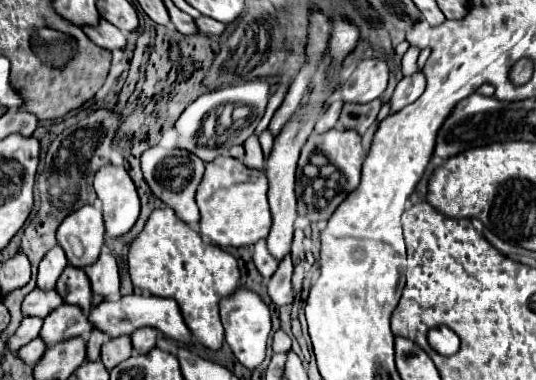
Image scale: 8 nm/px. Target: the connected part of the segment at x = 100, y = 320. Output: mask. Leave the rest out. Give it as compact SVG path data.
M131 294L131 296L123 296L117 302L105 300L97 308L91 310L89 320L93 320L93 326L105 330L105 334L111 338L123 336L123 334L133 334L137 328L151 326L151 328L157 328L167 338L173 338L173 340L183 342L183 344L191 344L191 332L189 332L187 324L183 322L183 316L181 316L177 302L171 298L157 298L151 294L139 294L139 296Z

